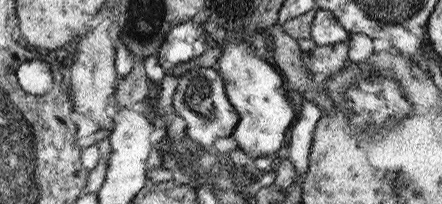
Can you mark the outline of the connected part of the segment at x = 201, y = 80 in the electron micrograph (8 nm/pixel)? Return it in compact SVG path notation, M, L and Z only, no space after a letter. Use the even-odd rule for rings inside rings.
M196 68L180 76L172 107L179 117L185 119L186 133L201 146L213 146L221 137L229 137L240 123L240 115L228 98L224 78L216 68Z

